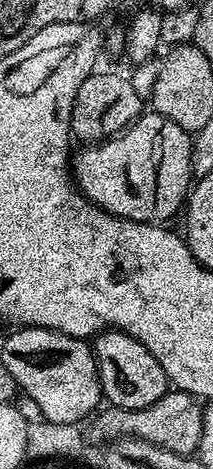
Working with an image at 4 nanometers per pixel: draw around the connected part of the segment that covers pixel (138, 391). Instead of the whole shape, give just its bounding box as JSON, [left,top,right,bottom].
[92,330,171,410]

